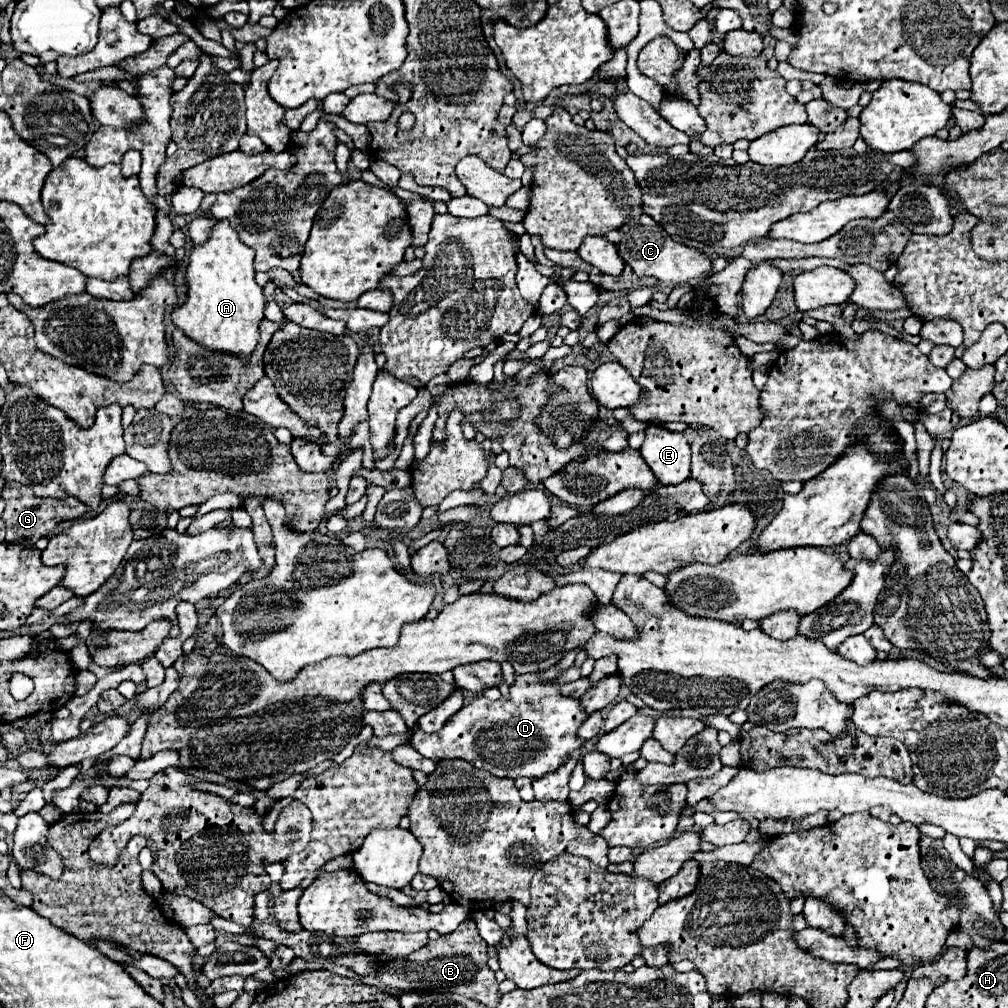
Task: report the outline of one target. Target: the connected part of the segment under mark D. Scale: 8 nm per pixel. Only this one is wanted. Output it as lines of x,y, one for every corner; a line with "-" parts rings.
555,664
537,674
515,674
515,682
509,686
509,698
495,702
475,698
453,714
441,732
427,734
417,730
411,738
411,746
435,762
443,758
463,758
499,778
541,778
547,772
555,772
573,750
583,746
577,730
587,718
579,698
559,692
561,684
557,684
555,678
563,672
565,670

